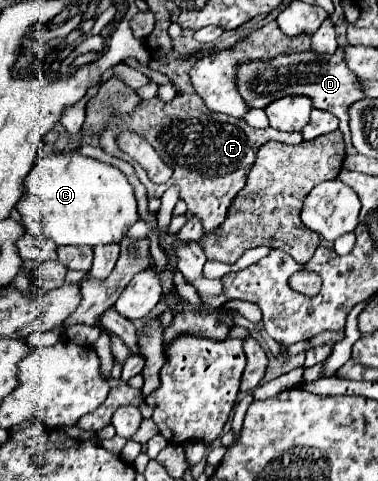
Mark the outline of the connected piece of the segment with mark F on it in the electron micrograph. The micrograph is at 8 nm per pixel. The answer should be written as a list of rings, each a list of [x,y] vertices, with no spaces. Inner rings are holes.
[[[189,88],[187,94],[175,96],[175,100],[169,104],[163,104],[159,98],[155,98],[155,102],[143,102],[141,108],[137,108],[137,112],[133,112],[133,116],[125,116],[123,120],[119,120],[117,124],[111,124],[101,134],[101,148],[111,156],[127,160],[135,168],[139,180],[147,188],[147,196],[161,198],[161,194],[169,186],[173,186],[173,184],[179,186],[179,196],[187,202],[189,212],[197,214],[203,222],[205,232],[209,232],[225,220],[225,212],[227,212],[233,196],[245,186],[247,174],[255,160],[255,152],[269,140],[277,140],[277,142],[285,142],[285,144],[299,144],[299,142],[303,142],[303,136],[301,136],[301,132],[281,132],[281,130],[273,130],[273,128],[263,128],[263,130],[251,128],[241,118],[215,114],[205,106],[201,96],[197,96],[193,92],[193,88]],[[125,130],[131,130],[131,132],[139,134],[141,138],[145,138],[157,150],[161,160],[173,168],[173,176],[169,178],[169,182],[153,184],[147,178],[147,172],[139,166],[139,162],[135,162],[129,154],[119,150],[117,136]]]

